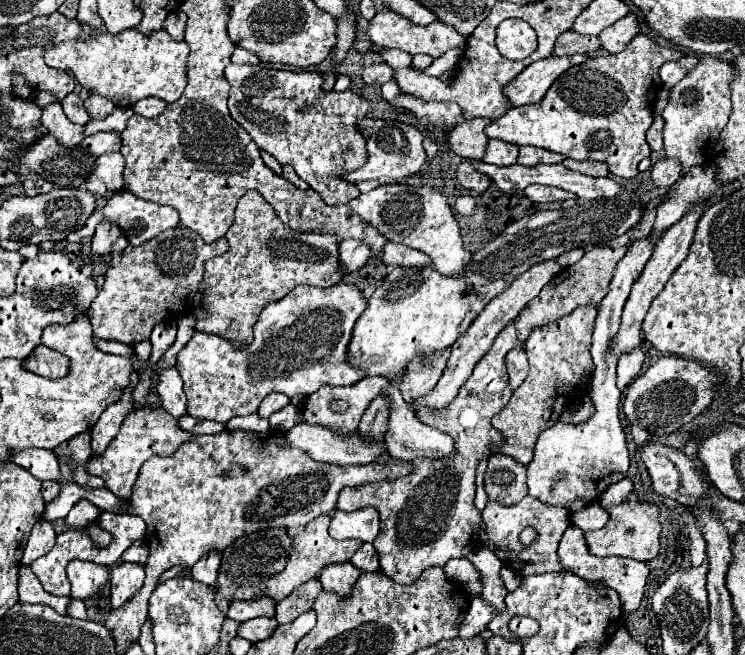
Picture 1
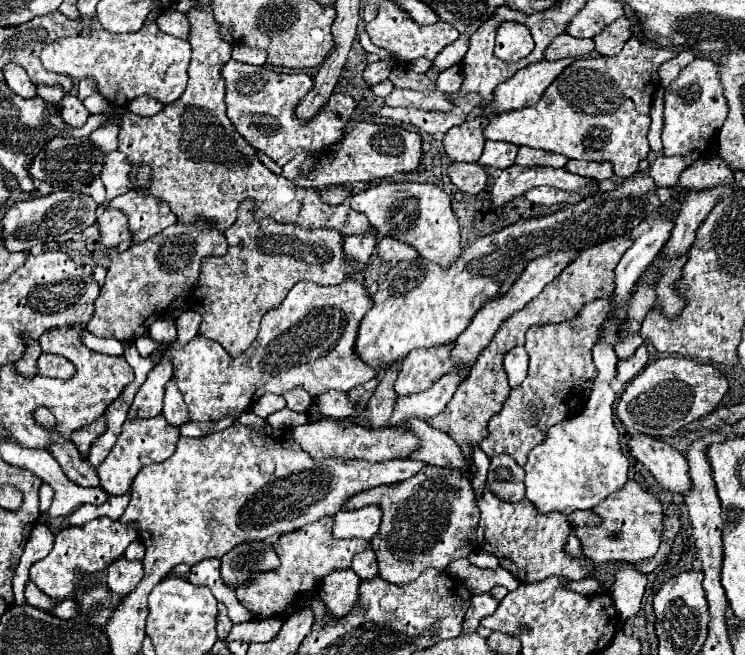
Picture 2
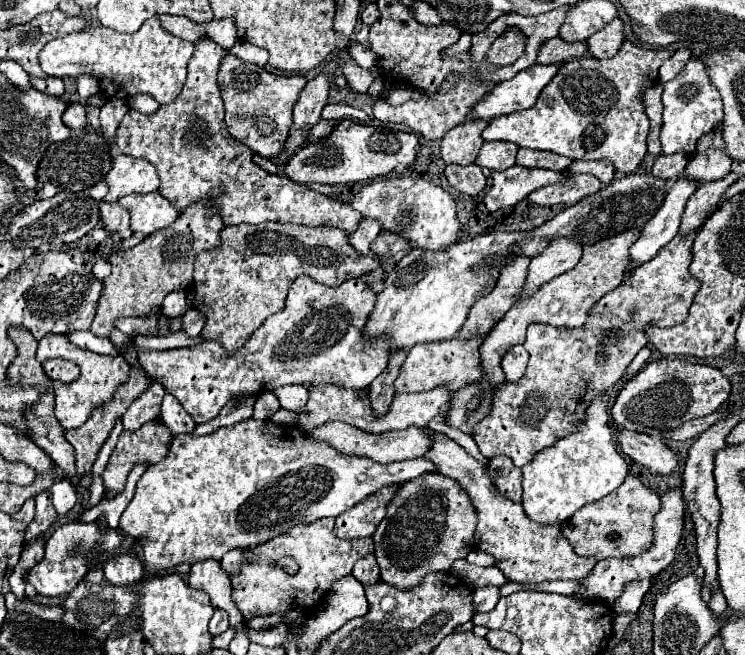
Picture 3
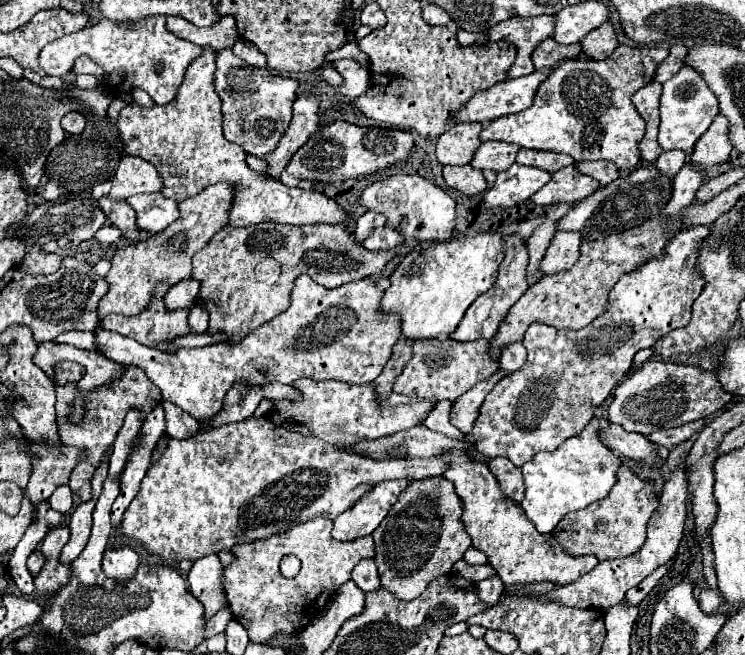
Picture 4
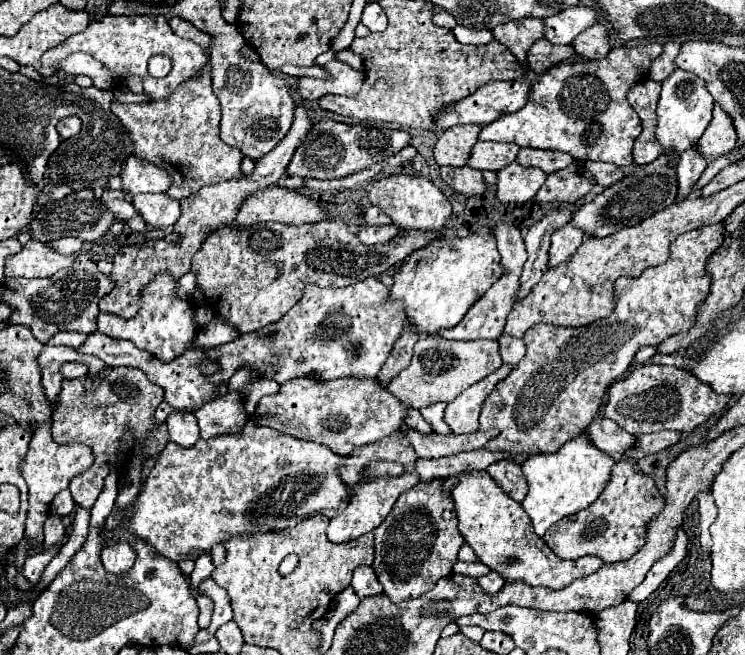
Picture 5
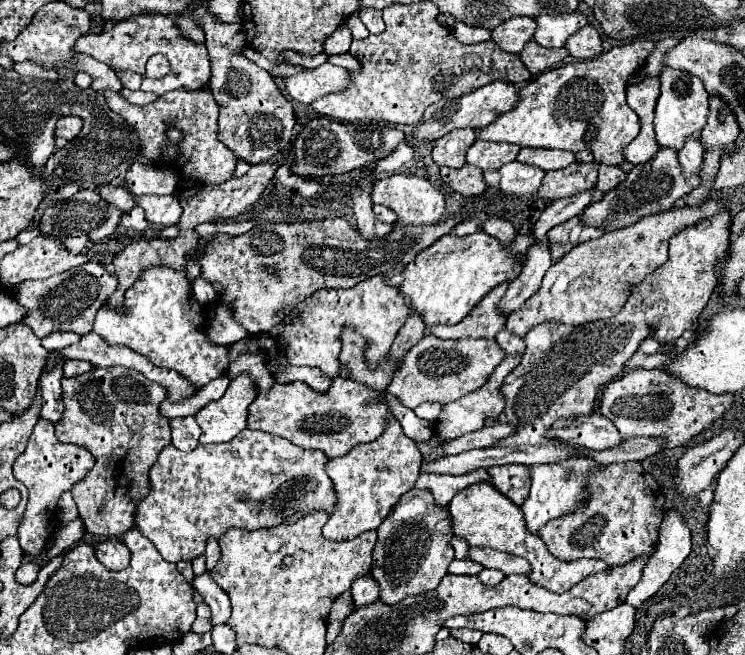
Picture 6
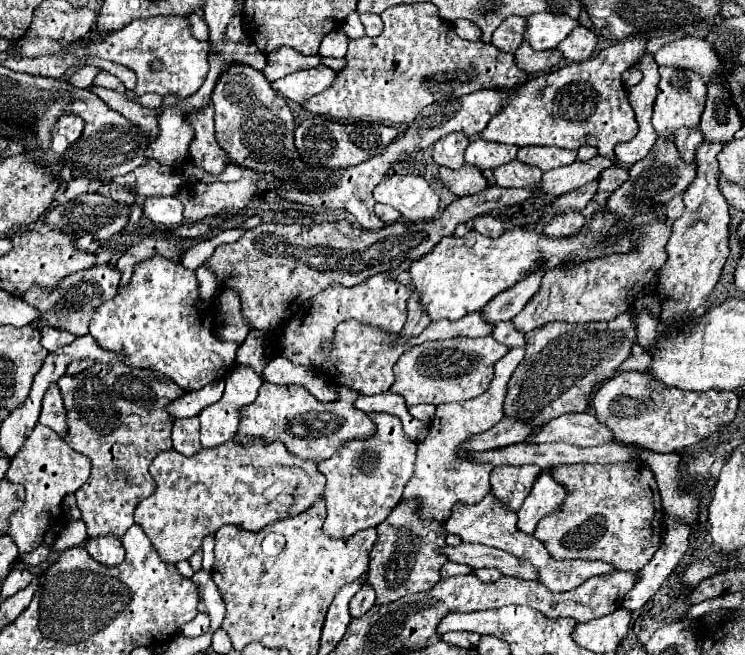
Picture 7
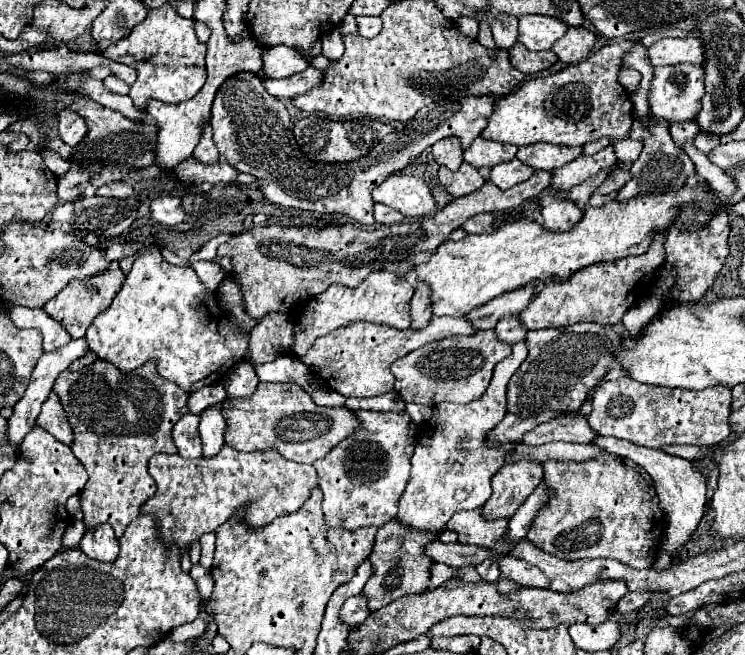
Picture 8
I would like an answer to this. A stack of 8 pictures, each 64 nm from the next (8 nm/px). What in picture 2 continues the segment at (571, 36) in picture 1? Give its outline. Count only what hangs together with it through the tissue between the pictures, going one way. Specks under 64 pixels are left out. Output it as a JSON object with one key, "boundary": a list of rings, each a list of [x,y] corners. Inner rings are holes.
{"boundary":[[[568,34],[556,36],[544,52],[544,60],[560,60],[560,58],[582,58],[594,50],[594,42],[590,38],[572,38]]]}

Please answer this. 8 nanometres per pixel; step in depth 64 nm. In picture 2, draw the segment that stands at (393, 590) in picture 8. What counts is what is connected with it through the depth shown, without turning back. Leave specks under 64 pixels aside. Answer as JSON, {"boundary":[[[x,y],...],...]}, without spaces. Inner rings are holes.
{"boundary":[[[426,466],[418,476],[400,484],[378,486],[360,492],[348,500],[346,510],[378,504],[384,512],[378,534],[372,538],[372,550],[378,558],[380,578],[390,584],[408,584],[416,580],[426,568],[444,570],[452,560],[468,558],[476,548],[478,506],[470,480],[458,470]]]}

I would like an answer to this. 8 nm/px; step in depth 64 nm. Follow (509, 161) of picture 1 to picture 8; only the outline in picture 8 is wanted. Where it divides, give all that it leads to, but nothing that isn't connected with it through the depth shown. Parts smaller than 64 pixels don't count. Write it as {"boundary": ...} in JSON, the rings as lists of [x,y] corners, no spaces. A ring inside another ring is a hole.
{"boundary":[[[478,136],[470,148],[464,152],[464,160],[476,168],[482,166],[496,166],[502,162],[508,162],[516,156],[516,146],[512,144],[502,144],[502,142],[494,142],[494,140],[486,140],[482,136]]]}

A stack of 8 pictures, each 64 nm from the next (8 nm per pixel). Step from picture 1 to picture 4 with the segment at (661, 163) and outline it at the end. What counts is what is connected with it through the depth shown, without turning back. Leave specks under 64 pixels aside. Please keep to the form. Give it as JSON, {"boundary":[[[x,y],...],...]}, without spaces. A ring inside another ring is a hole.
{"boundary":[[[668,150],[668,152],[660,154],[660,158],[656,160],[656,166],[666,176],[674,178],[676,172],[684,166],[684,162],[686,162],[686,154],[684,152],[680,152],[680,150]]]}

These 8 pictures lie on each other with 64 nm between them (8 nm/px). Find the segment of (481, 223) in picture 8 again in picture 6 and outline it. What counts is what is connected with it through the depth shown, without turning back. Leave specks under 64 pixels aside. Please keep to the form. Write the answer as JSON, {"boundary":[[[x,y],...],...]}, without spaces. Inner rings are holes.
{"boundary":[[[498,218],[486,220],[486,222],[482,224],[482,232],[498,238],[500,242],[502,242],[502,240],[504,240],[504,242],[512,242],[514,236],[516,236],[516,228],[514,228],[510,222],[498,220]]]}

